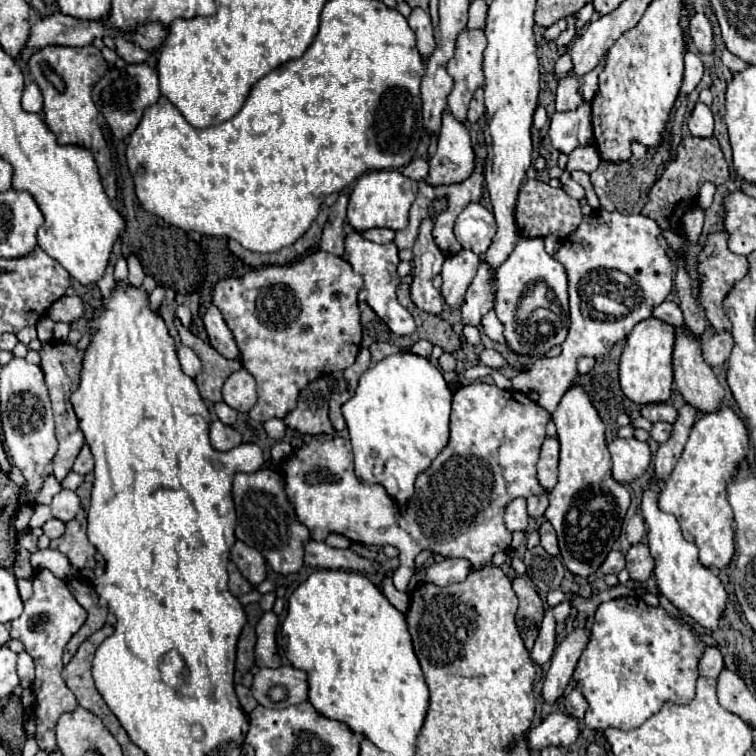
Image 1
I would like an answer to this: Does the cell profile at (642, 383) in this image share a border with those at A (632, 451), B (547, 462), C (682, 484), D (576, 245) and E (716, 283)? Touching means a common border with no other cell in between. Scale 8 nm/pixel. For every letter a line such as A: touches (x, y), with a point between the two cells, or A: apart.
A: apart
B: apart
C: apart
D: touches (633, 327)
E: apart

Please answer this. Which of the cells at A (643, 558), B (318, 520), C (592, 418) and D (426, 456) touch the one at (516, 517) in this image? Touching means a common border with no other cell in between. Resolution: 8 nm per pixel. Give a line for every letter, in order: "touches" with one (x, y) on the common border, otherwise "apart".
A: apart
B: touches (504, 512)
C: apart
D: apart

